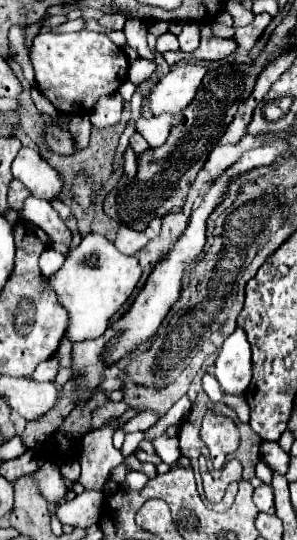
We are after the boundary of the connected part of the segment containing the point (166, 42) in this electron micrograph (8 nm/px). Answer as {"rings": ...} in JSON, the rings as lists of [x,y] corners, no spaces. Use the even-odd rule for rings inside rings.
{"rings":[[[162,34],[158,36],[158,44],[156,44],[156,50],[162,54],[166,50],[172,50],[172,52],[178,52],[180,46],[178,46],[178,40],[174,34]]]}

